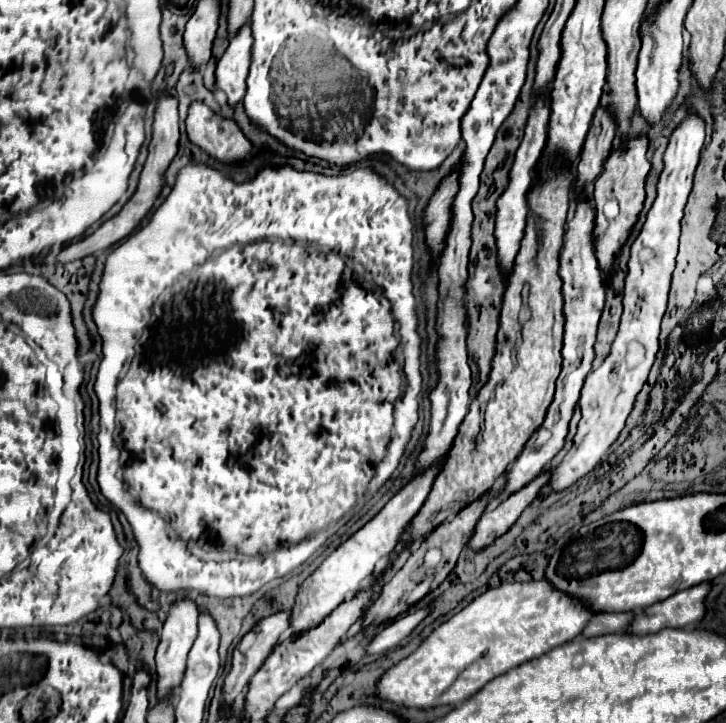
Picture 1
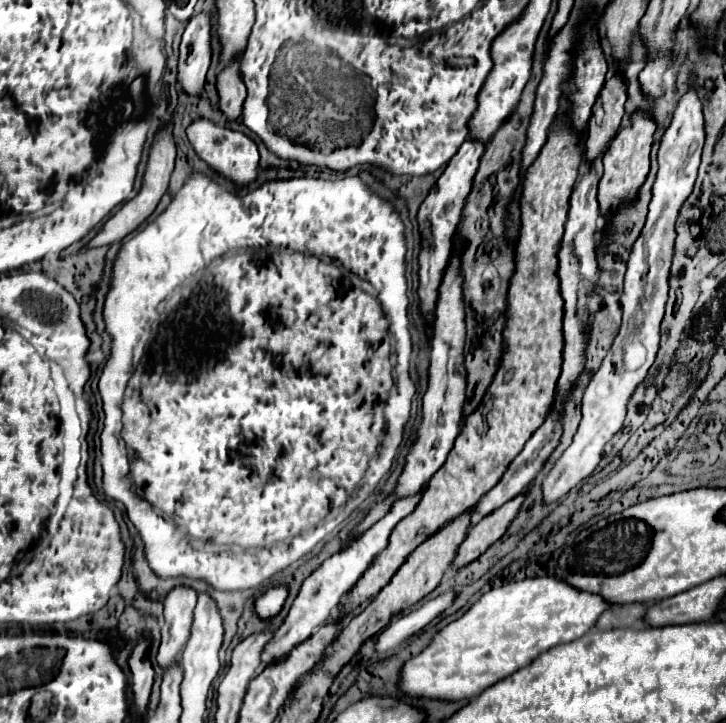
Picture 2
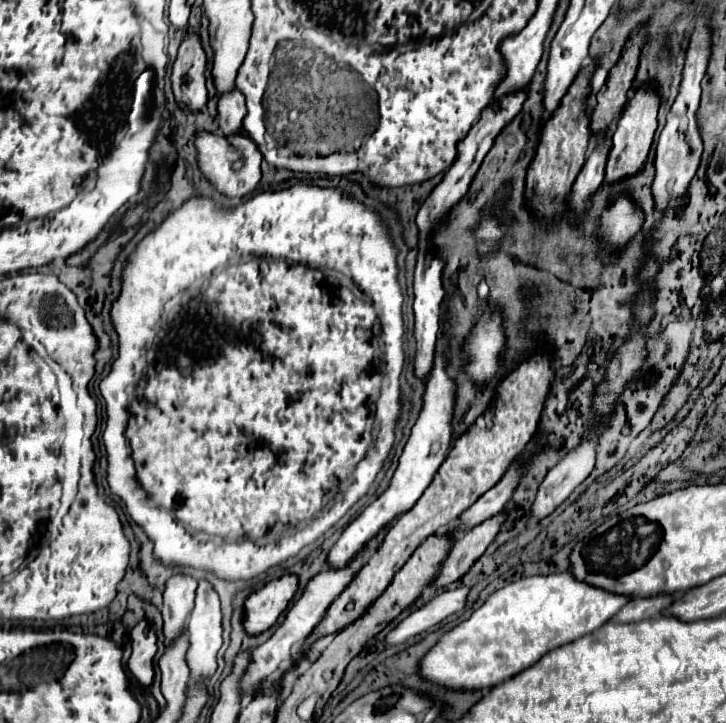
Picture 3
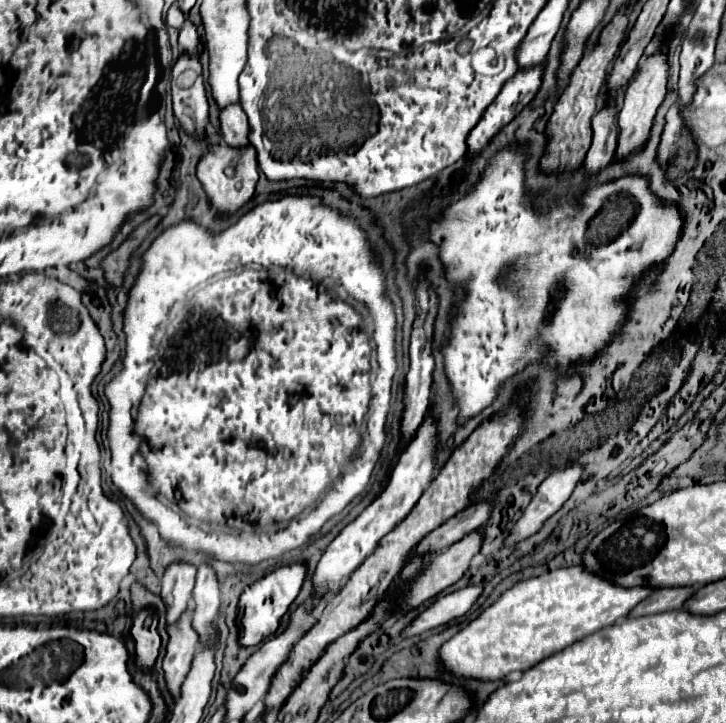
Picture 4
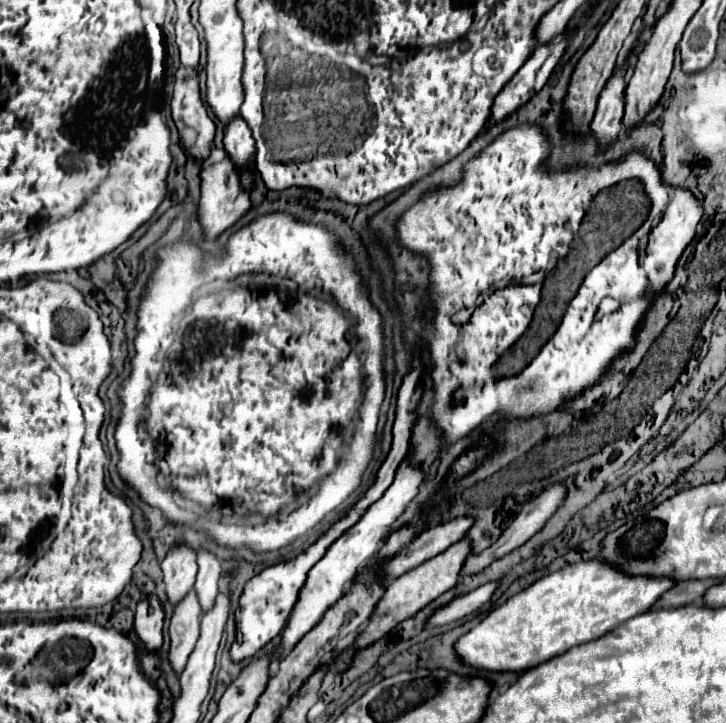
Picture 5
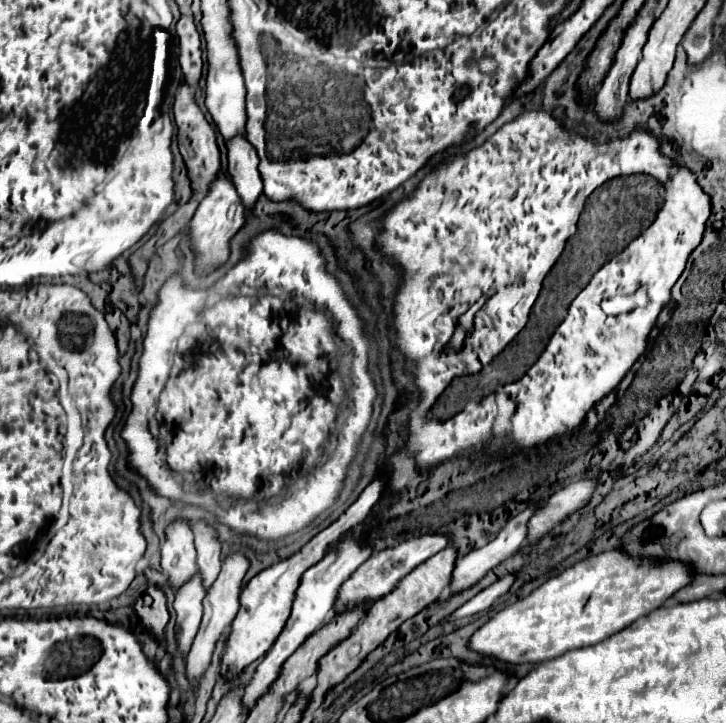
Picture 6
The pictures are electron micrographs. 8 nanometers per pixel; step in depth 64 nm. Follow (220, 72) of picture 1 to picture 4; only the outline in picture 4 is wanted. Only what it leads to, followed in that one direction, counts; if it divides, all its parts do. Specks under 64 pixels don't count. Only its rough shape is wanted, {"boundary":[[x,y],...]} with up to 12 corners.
{"boundary":[[240,104],[220,112],[222,138],[232,148],[250,144]]}

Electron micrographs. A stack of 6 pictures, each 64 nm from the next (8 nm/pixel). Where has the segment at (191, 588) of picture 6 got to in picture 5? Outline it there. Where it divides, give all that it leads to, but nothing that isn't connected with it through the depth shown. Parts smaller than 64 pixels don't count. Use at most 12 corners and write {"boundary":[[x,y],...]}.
{"boundary":[[196,592],[170,620],[170,662],[178,674],[198,640]]}

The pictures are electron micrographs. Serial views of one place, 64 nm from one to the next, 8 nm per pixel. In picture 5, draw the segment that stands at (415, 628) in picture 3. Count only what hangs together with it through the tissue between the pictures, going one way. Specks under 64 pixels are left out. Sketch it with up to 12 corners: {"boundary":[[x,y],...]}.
{"boundary":[[498,582],[456,598],[436,610],[428,624],[444,626],[456,622],[486,602]]}

